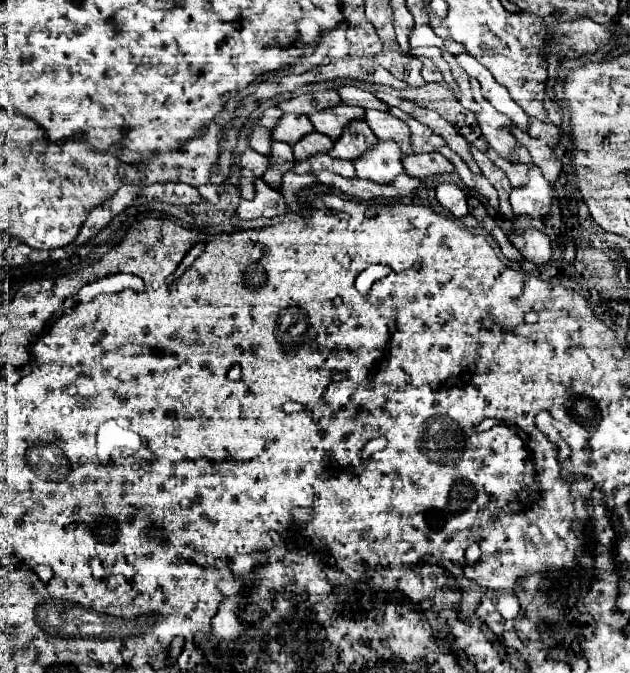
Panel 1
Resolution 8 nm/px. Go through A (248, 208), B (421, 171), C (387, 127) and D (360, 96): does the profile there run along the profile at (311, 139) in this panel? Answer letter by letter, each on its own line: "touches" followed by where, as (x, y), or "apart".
A: apart
B: apart
C: apart
D: apart

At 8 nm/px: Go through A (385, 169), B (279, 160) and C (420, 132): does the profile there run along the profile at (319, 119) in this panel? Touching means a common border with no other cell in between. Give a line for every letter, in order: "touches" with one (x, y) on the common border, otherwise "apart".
A: apart
B: apart
C: apart

